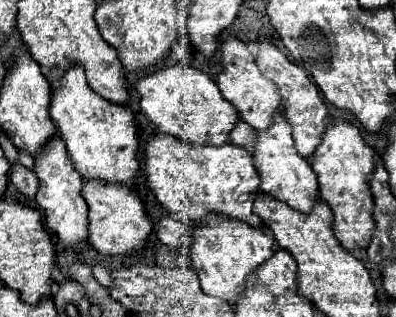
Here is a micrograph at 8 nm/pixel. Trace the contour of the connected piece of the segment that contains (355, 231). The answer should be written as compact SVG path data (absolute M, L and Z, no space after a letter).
M335 121L327 127L321 145L317 147L311 163L319 181L319 197L333 211L333 231L341 247L349 253L369 247L373 239L373 195L371 195L371 177L375 173L375 151L365 145L359 135L359 129L347 121Z

